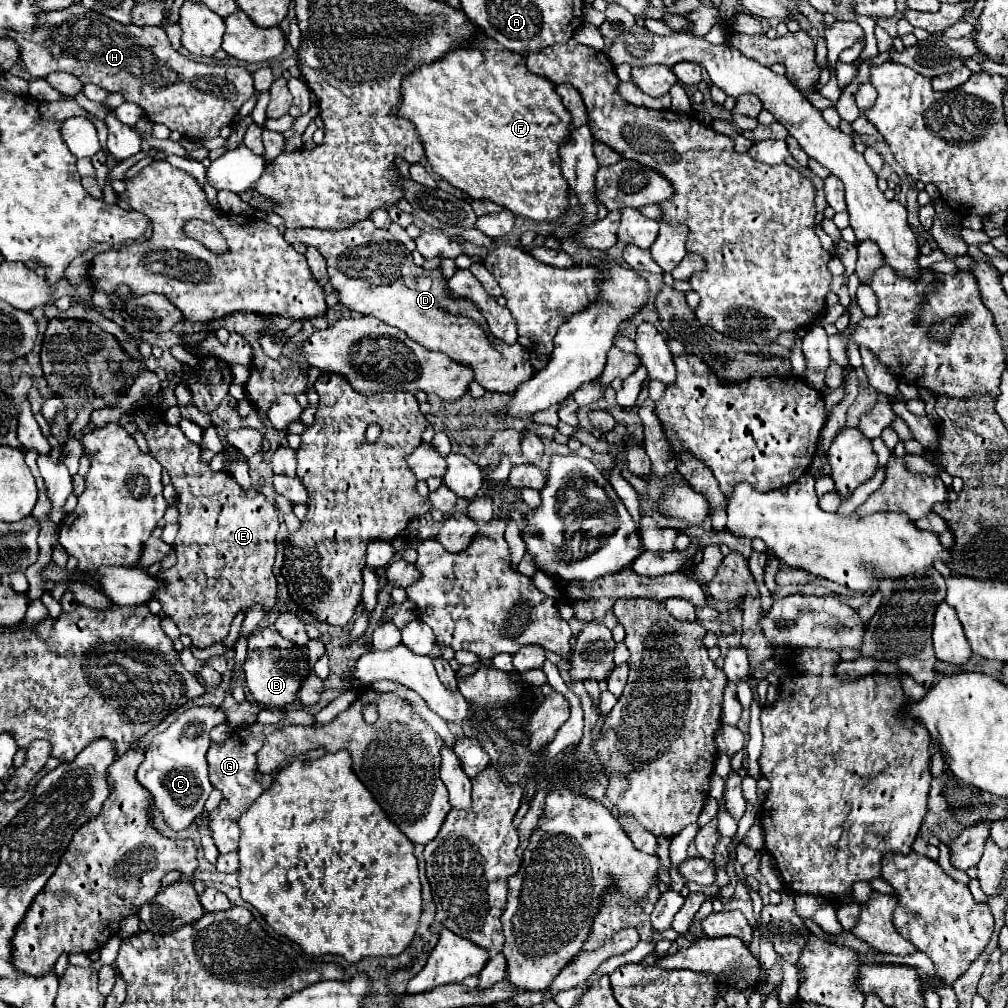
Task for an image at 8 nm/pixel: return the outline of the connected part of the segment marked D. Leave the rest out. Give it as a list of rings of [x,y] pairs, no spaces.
[[[371,219],[347,229],[287,229],[285,241],[301,241],[319,249],[327,259],[333,289],[339,291],[341,303],[351,311],[373,315],[405,331],[415,343],[431,351],[443,351],[451,359],[471,365],[475,379],[487,391],[513,393],[519,383],[535,373],[527,349],[519,343],[507,345],[491,337],[483,313],[479,313],[467,297],[451,297],[451,293],[447,293],[447,277],[439,267],[417,267],[411,253],[407,255],[405,245],[393,243],[393,235],[387,229],[377,229]]]

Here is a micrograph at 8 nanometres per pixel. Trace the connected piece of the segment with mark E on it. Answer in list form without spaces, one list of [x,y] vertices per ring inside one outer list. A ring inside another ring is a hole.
[[[147,407],[147,409],[131,409],[125,415],[133,417],[139,431],[143,431],[151,455],[159,457],[167,451],[167,459],[163,459],[165,471],[171,475],[171,485],[177,491],[177,507],[179,507],[179,535],[175,539],[177,565],[169,571],[159,571],[159,579],[163,579],[163,587],[155,595],[163,611],[173,619],[183,635],[193,639],[195,647],[211,647],[215,643],[223,643],[229,633],[229,625],[235,613],[243,607],[251,607],[253,603],[265,605],[265,609],[273,609],[277,603],[277,579],[273,573],[273,563],[277,555],[277,531],[279,531],[279,513],[273,503],[265,499],[257,489],[243,489],[227,471],[211,471],[207,463],[201,461],[201,447],[191,443],[185,433],[177,425],[169,425],[163,421],[163,413]],[[147,417],[153,421],[149,423]]]

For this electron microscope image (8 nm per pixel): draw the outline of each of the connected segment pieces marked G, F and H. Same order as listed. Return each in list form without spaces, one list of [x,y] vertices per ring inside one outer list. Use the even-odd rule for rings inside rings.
[[[283,719],[281,723],[275,723],[275,725],[249,725],[249,727],[237,727],[231,731],[229,739],[225,743],[213,743],[209,747],[209,753],[207,753],[207,761],[209,761],[209,779],[211,779],[211,785],[221,789],[223,793],[223,799],[219,803],[219,807],[209,815],[211,819],[211,829],[213,829],[213,837],[215,837],[215,845],[219,849],[219,853],[229,853],[229,851],[235,851],[237,849],[237,843],[239,843],[239,817],[245,813],[247,807],[253,805],[253,801],[263,793],[263,783],[261,783],[261,773],[257,769],[257,753],[259,749],[263,747],[263,741],[265,737],[271,733],[271,727],[273,729],[281,729],[285,725],[289,725],[287,721],[291,719]]]
[[[487,37],[475,41],[475,45],[471,49],[455,49],[453,53],[447,53],[443,59],[439,59],[439,61],[435,61],[431,65],[423,65],[421,69],[413,71],[403,81],[403,101],[395,109],[395,113],[415,123],[415,127],[419,131],[419,137],[423,141],[423,147],[425,147],[425,157],[429,159],[433,171],[439,177],[443,177],[445,181],[449,181],[455,189],[459,189],[465,195],[469,195],[471,199],[489,199],[489,201],[509,209],[511,213],[527,217],[527,219],[533,219],[533,221],[551,221],[553,223],[563,213],[567,213],[567,207],[569,207],[569,187],[567,187],[567,179],[561,173],[559,149],[571,137],[571,115],[567,113],[567,109],[563,109],[563,103],[559,101],[559,95],[555,93],[555,83],[549,81],[547,77],[539,77],[539,75],[531,73],[525,67],[523,55],[507,51],[495,39],[487,39]]]
[[[81,3],[59,11],[39,13],[39,29],[35,29],[35,33],[11,33],[11,39],[19,45],[21,65],[33,77],[47,77],[53,71],[65,71],[77,75],[83,83],[95,83],[99,87],[105,87],[109,93],[121,91],[125,95],[125,101],[135,101],[145,109],[149,121],[163,123],[171,131],[179,131],[183,137],[199,141],[219,137],[221,127],[231,125],[241,105],[255,91],[253,77],[245,67],[227,67],[227,65],[219,67],[191,61],[171,47],[163,27],[119,25],[117,21],[111,21],[109,17],[91,11]],[[149,81],[175,81],[175,83],[159,87]]]

